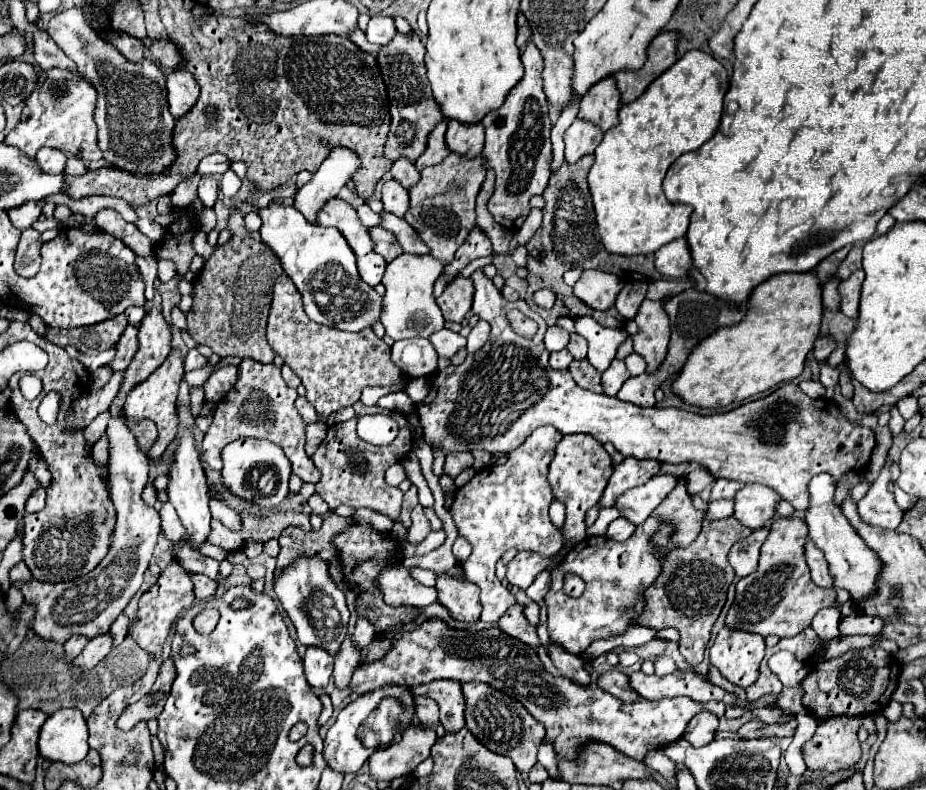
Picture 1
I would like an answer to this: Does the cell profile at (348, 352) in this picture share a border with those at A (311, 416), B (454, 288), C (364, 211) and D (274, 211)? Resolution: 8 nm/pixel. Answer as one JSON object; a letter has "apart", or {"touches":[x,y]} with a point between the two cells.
{"A":{"touches":[313,408]},"B":"apart","C":"apart","D":{"touches":[314,320]}}

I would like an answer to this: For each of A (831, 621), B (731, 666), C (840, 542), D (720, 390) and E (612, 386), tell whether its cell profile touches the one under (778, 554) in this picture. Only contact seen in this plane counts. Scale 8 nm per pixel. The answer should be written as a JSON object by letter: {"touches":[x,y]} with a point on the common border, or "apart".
{"A":{"touches":[820,610]},"B":{"touches":[745,631]},"C":{"touches":[807,528]},"D":"apart","E":"apart"}

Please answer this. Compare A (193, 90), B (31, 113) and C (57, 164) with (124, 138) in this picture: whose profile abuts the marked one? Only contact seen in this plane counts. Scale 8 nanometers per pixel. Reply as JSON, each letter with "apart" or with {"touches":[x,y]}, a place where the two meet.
{"A":{"touches":[167,99]},"B":{"touches":[93,110]},"C":"apart"}

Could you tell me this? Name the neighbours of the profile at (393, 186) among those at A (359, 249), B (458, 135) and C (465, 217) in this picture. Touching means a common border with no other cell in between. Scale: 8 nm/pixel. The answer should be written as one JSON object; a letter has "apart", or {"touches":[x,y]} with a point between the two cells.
{"A":"apart","B":"apart","C":{"touches":[408,203]}}

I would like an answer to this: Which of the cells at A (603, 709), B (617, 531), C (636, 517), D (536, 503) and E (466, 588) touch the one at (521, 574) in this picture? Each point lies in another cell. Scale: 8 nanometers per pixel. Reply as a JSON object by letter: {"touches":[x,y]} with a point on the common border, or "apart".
{"A":"apart","B":"apart","C":"apart","D":{"touches":[539,553]},"E":"apart"}

